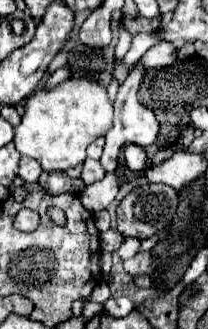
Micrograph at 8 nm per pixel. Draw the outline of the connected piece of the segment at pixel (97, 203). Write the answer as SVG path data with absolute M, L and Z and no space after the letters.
M116 172L106 174L102 180L98 180L94 184L88 184L80 192L82 206L86 210L92 210L92 214L96 214L96 212L100 212L100 210L110 206L110 202L116 198L118 190L120 190L120 180L118 180Z

